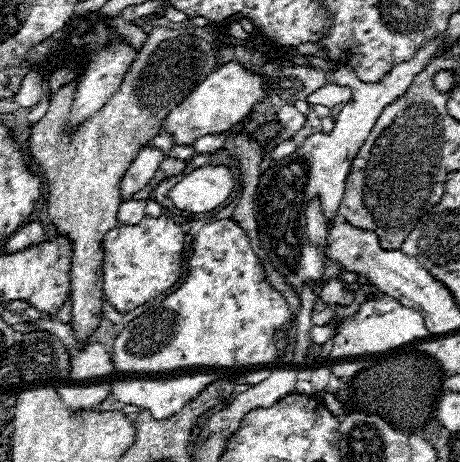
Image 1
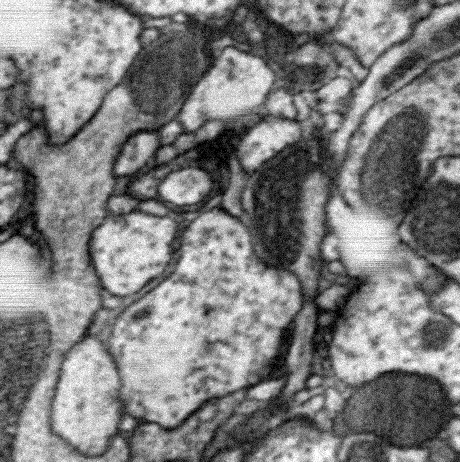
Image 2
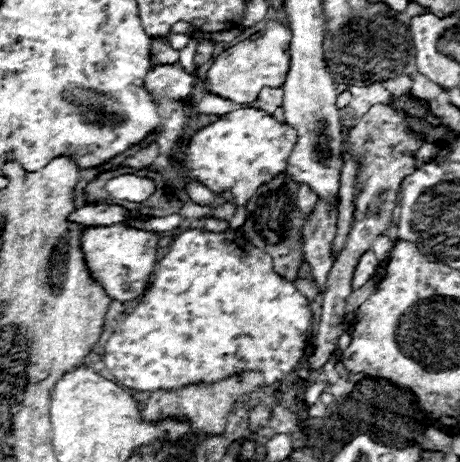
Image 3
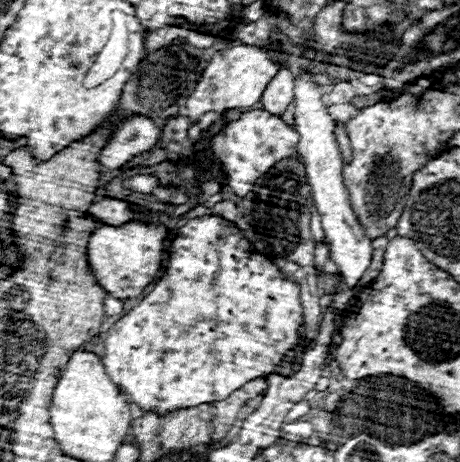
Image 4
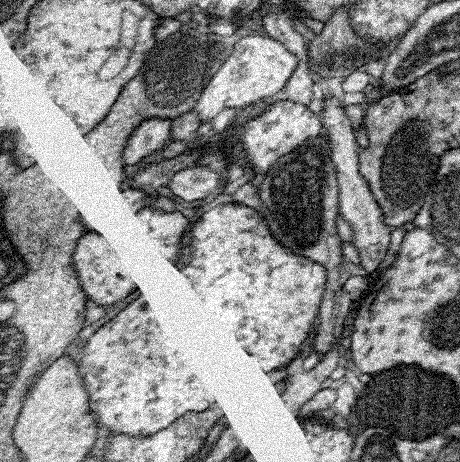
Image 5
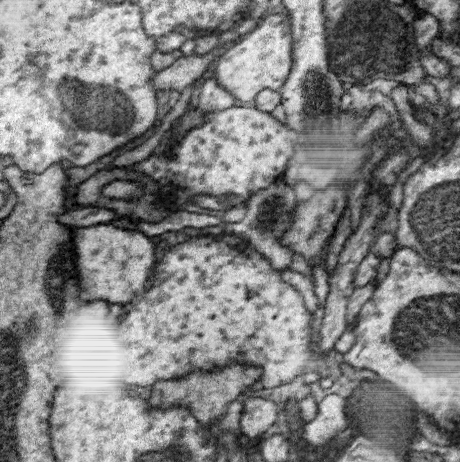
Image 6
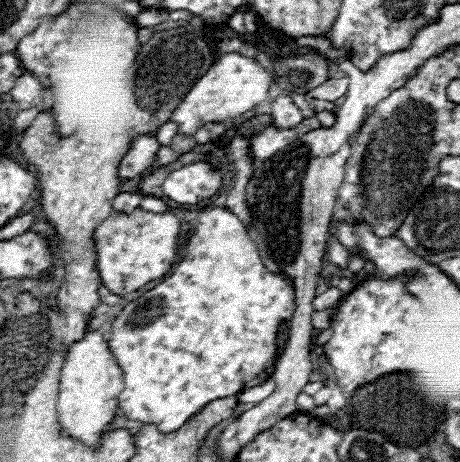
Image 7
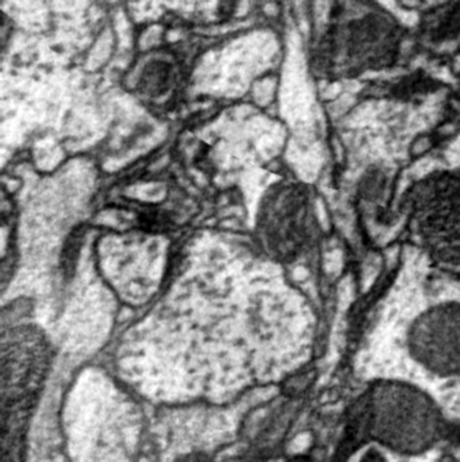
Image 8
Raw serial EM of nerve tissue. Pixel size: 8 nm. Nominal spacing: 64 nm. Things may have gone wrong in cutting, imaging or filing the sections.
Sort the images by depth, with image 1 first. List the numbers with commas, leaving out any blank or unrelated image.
1, 7, 2, 5, 4, 8, 3, 6

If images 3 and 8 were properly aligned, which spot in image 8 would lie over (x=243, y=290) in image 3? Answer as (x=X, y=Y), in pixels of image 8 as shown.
(x=254, y=296)

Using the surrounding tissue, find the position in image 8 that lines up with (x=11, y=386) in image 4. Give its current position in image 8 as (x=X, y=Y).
(x=22, y=392)

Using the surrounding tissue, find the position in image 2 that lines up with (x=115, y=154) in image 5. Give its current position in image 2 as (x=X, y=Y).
(x=99, y=163)

